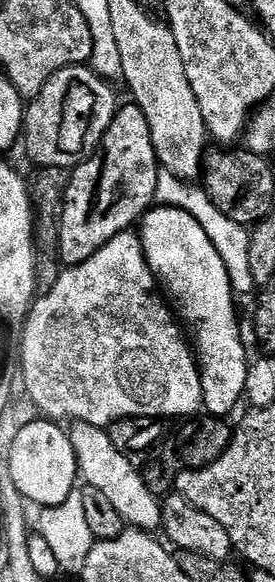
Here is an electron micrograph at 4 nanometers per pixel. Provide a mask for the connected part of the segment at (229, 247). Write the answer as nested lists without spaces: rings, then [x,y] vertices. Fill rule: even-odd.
[[[164,170],[157,173],[155,200],[158,205],[166,208],[178,208],[191,214],[191,218],[195,218],[195,222],[199,222],[199,226],[203,226],[203,230],[207,230],[207,238],[211,238],[215,250],[219,250],[219,256],[223,258],[223,262],[227,266],[234,293],[238,297],[254,295],[255,285],[251,274],[251,246],[249,245],[251,232],[246,225],[231,222],[231,218],[227,218],[227,214],[223,214],[214,206],[204,187],[194,186],[192,183],[175,178],[175,174]]]

